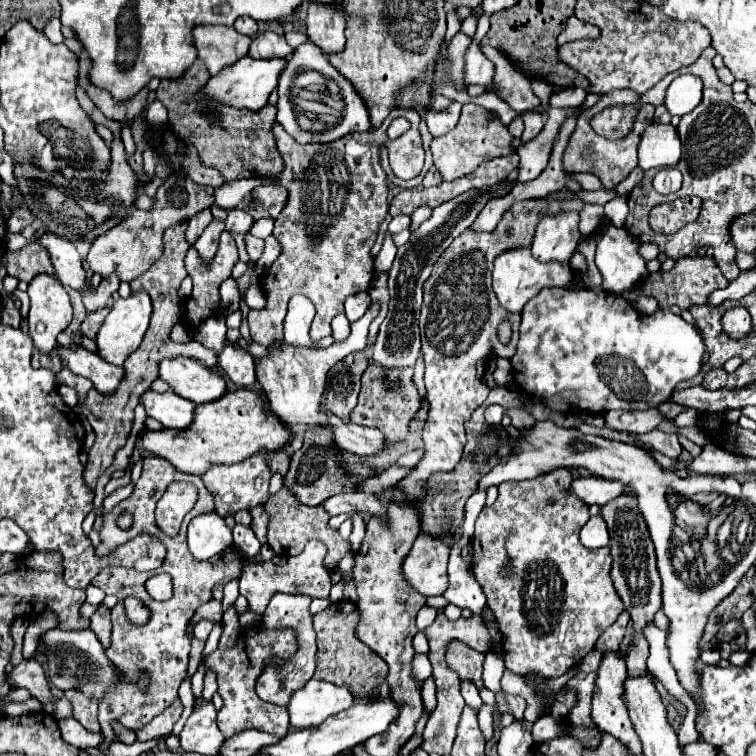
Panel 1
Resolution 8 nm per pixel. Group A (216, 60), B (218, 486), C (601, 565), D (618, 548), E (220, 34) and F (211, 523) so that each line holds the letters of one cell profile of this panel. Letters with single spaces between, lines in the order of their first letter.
A E
B
C
D
F

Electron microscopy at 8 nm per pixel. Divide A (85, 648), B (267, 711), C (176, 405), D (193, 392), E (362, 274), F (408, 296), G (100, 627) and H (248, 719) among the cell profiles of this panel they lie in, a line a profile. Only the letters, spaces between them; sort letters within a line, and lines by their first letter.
A
B H
C
D
E
F
G

